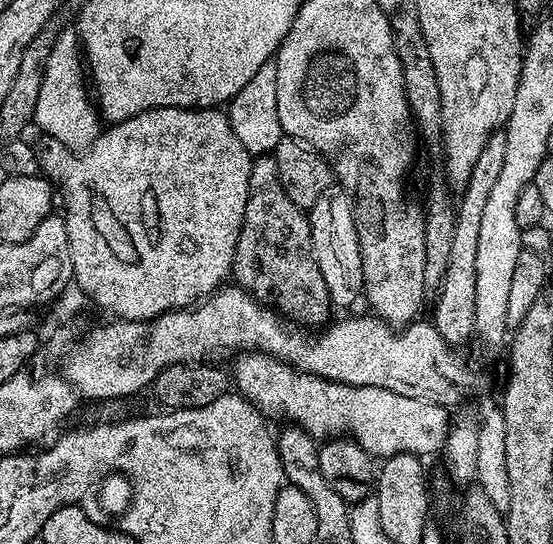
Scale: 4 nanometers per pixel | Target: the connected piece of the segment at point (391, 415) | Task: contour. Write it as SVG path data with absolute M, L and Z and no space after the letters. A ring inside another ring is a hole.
M257 350L242 352L236 356L235 360L237 361L233 369L231 368L231 375L240 395L256 405L264 414L268 416L277 414L287 418L288 422L300 426L301 429L307 430L314 440L321 441L335 436L349 436L360 443L360 446L370 456L377 459L401 453L427 457L431 453L437 452L438 454L444 448L451 424L450 410L444 405L431 403L430 400L412 399L398 395L389 388L355 387L351 384L325 380L313 373L296 370L277 357Z

